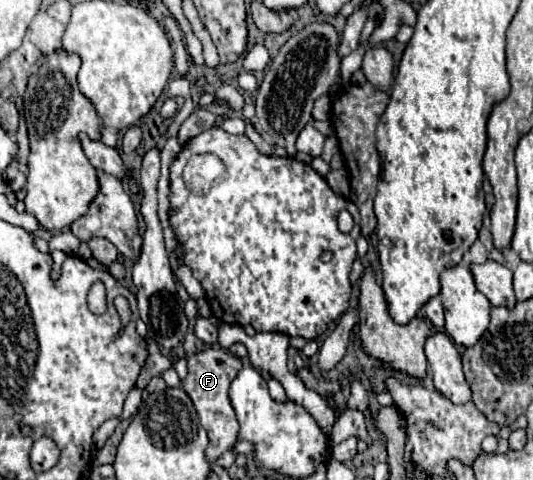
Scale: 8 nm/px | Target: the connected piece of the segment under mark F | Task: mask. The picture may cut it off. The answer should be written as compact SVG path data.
M209 346L201 352L187 356L187 376L185 376L181 386L189 394L189 398L193 400L193 406L199 414L199 420L209 434L209 448L207 448L207 460L209 462L213 462L225 450L231 450L237 442L239 422L235 418L235 410L233 410L233 404L229 398L229 386L241 368L243 368L241 358L237 358L231 352L217 348L217 346Z

